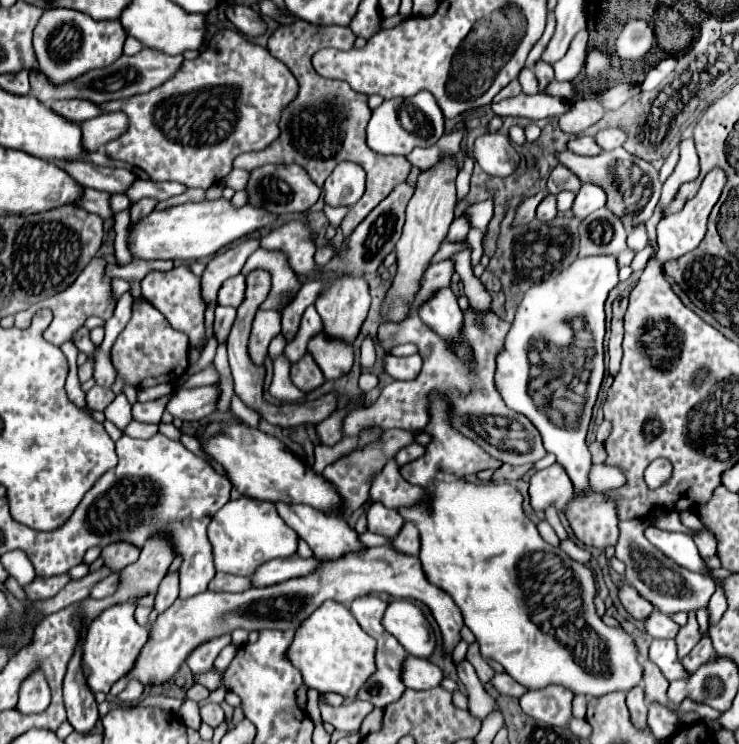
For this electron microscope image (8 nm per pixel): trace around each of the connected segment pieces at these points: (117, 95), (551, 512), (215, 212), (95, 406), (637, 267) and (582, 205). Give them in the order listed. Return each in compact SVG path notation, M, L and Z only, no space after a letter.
M144 47L136 55L122 55L110 67L88 71L86 75L66 83L64 87L54 87L42 73L30 73L30 93L44 103L50 103L54 99L76 97L76 99L90 99L100 105L100 103L108 103L116 99L128 99L130 95L142 95L160 87L160 83L166 83L168 79L172 79L172 75L176 75L176 71L180 71L182 61L184 61L182 55L172 57L172 55L164 55L164 51Z
M554 507L546 509L546 521L548 521L548 523L554 527L554 531L560 535L560 539L566 539L566 537L568 537L566 529L562 527L562 523L560 523L560 519L558 519L558 511L556 511Z
M220 197L216 201L200 201L200 203L184 203L178 207L170 207L166 211L152 211L144 217L128 237L130 253L136 259L172 259L172 261L196 261L214 255L220 247L230 245L232 241L246 237L262 227L268 227L278 217L270 211L258 207L234 207L232 201Z
M94 385L88 393L86 393L86 405L92 409L92 411L104 411L110 403L114 401L114 393L106 387L98 387Z
M649 245L643 250L639 251L631 263L633 272L642 271L645 268L652 253L653 247Z
M584 183L574 199L574 205L572 205L572 211L576 217L584 219L588 217L590 213L598 211L600 207L606 207L606 195L604 195L604 189L602 187L596 187L592 183Z

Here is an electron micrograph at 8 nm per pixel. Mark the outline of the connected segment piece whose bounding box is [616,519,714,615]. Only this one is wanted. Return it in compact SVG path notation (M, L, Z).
M630 519L620 523L620 539L616 545L616 557L626 563L626 581L646 597L658 611L666 615L674 615L678 611L698 611L708 607L708 601L714 593L714 581L706 579L698 573L684 571L684 567L676 567L672 559L668 559L662 551L656 551L652 543L644 537L644 529L652 523L652 519Z

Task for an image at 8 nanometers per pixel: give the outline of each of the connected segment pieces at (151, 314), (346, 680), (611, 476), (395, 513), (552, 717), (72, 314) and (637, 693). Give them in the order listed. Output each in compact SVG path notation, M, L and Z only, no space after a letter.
M144 297L134 299L132 317L110 349L110 359L116 369L112 391L120 395L126 385L148 389L160 383L176 383L176 379L188 369L188 345L188 335L172 329L168 319L164 319L164 315L160 315L152 303L148 303Z
M326 601L324 607L318 607L296 631L296 637L288 649L290 661L300 667L304 683L318 693L338 693L346 699L356 699L356 691L364 687L370 675L376 673L376 663L374 663L374 651L376 651L376 639L372 639L368 633L362 631L362 627L356 623L354 615L350 613L348 607L336 603L336 601Z
M592 465L590 485L592 485L594 491L622 487L624 481L626 481L626 477L620 471L620 467L612 467L612 465Z
M372 503L372 507L368 509L368 519L372 533L380 533L388 537L394 537L404 523L398 509L388 509L382 503Z
M548 685L544 689L528 691L520 697L520 707L536 721L566 727L572 717L572 691L560 685Z
M100 257L92 259L92 263L80 273L80 277L66 291L42 301L42 305L54 313L54 319L52 319L50 327L44 331L46 341L50 341L54 345L62 345L64 341L68 341L72 337L76 327L84 325L86 317L90 317L90 315L102 317L104 321L112 317L114 301L110 299L110 279L104 277L104 267L106 267L104 259L100 259Z
M636 685L634 689L628 691L628 699L626 699L626 705L630 709L630 715L632 715L632 721L640 727L640 723L646 723L646 699L644 699L644 689L642 685Z

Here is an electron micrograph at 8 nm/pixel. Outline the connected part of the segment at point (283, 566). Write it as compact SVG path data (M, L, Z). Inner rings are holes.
M290 555L284 559L272 559L268 563L264 563L254 575L252 575L252 583L254 587L268 587L268 585L276 585L294 577L304 577L310 575L312 571L316 571L320 567L320 559L310 557L310 559L302 559L298 555Z

